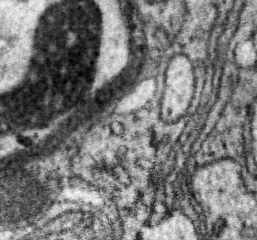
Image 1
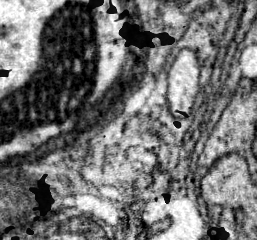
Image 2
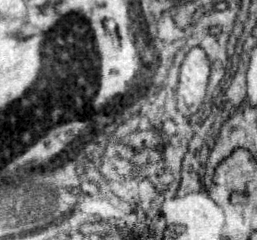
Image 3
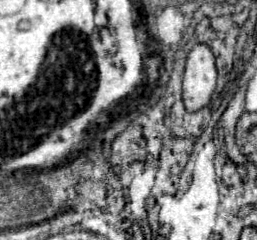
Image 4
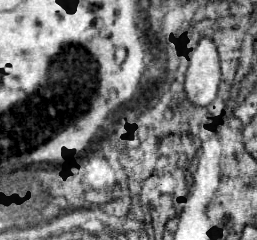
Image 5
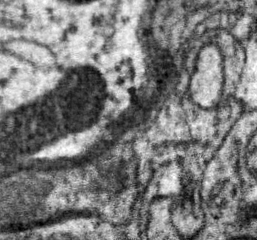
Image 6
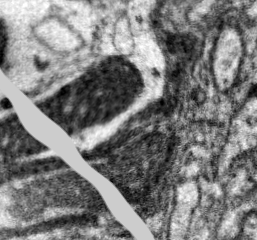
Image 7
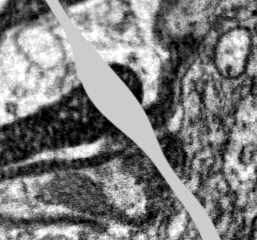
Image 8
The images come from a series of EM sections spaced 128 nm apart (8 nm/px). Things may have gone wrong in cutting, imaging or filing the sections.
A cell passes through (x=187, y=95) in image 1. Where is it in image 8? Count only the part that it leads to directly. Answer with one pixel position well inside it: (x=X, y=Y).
(x=231, y=49)

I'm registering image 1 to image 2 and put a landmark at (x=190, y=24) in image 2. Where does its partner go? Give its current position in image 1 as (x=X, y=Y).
(x=190, y=25)

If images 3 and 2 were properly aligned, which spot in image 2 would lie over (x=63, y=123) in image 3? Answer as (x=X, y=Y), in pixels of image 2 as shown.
(x=59, y=120)

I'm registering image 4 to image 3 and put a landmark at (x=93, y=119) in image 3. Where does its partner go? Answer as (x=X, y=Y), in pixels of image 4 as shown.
(x=90, y=117)

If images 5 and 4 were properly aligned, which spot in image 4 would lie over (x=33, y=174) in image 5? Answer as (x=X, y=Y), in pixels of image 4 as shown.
(x=34, y=176)

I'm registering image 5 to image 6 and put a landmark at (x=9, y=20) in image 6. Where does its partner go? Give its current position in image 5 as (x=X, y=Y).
(x=9, y=18)

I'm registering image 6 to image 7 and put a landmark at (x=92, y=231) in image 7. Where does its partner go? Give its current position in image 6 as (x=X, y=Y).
(x=91, y=232)

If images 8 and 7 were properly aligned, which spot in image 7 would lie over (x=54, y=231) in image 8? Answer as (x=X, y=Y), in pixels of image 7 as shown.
(x=46, y=239)

